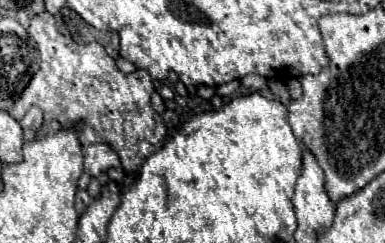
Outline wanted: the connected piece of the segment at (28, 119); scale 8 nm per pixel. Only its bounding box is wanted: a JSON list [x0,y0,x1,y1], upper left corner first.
[20,106,42,140]

